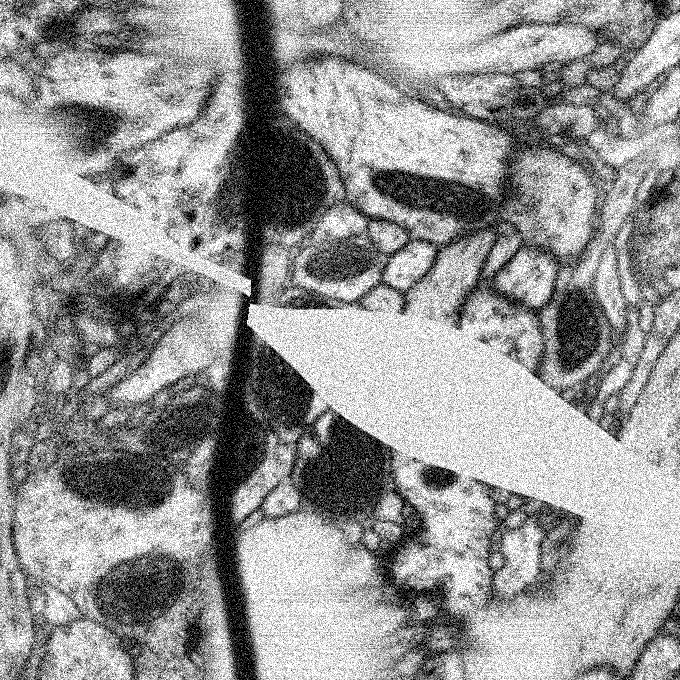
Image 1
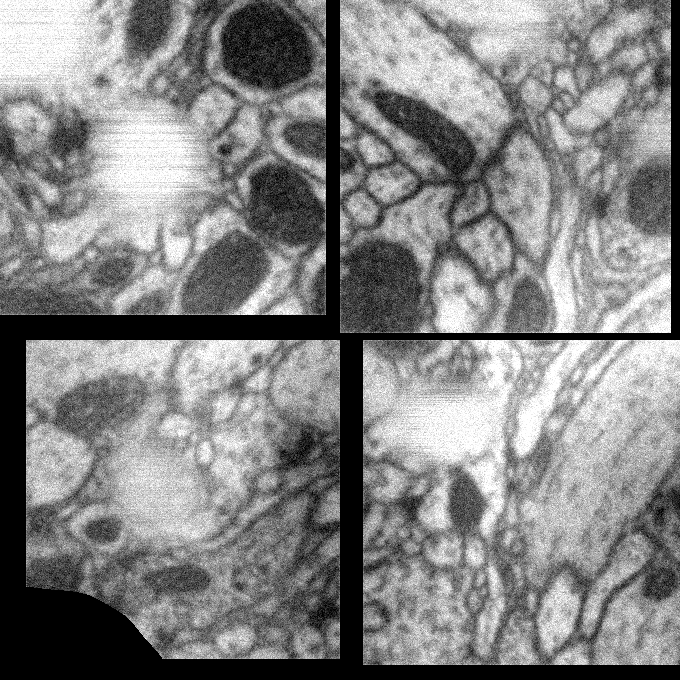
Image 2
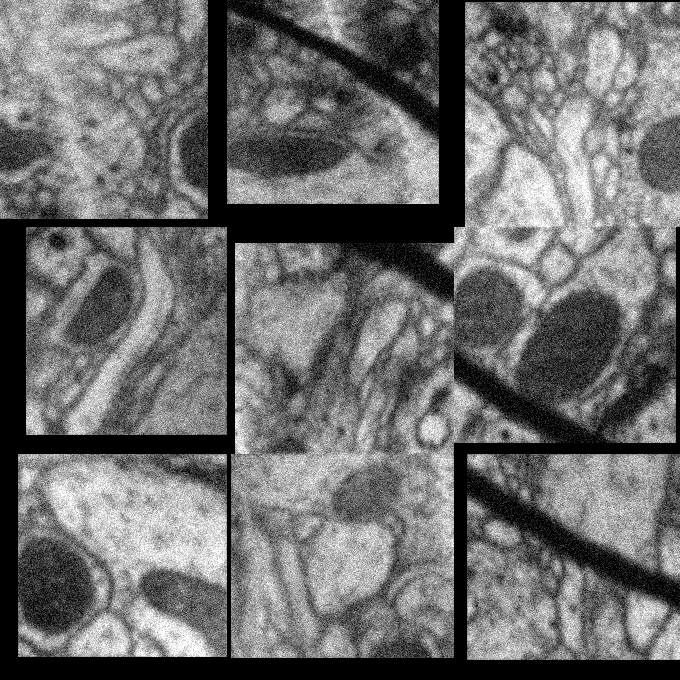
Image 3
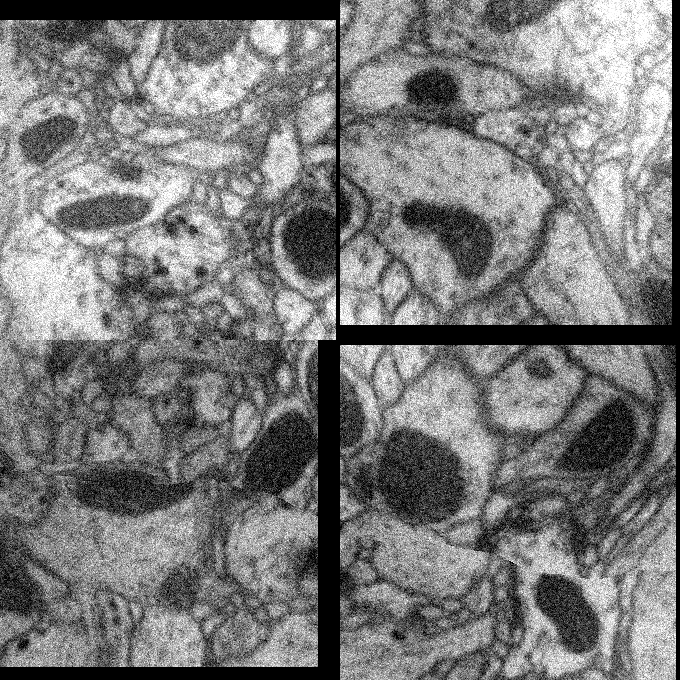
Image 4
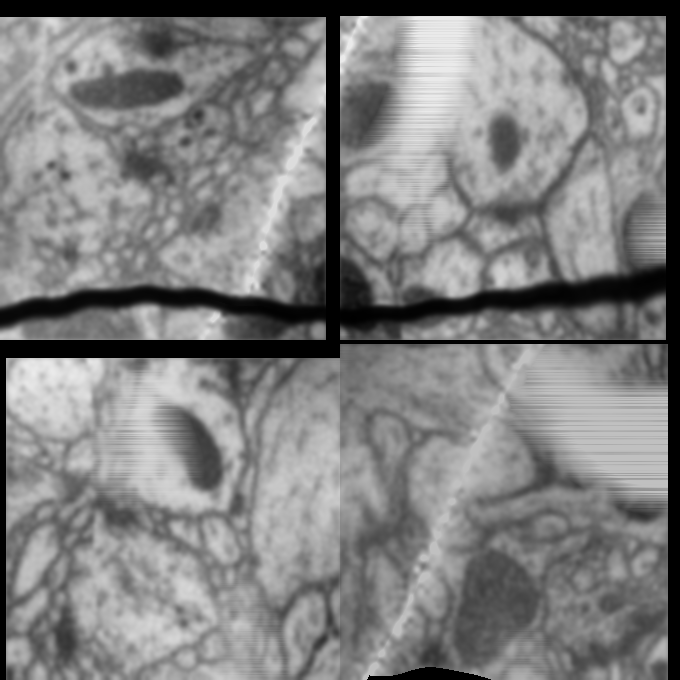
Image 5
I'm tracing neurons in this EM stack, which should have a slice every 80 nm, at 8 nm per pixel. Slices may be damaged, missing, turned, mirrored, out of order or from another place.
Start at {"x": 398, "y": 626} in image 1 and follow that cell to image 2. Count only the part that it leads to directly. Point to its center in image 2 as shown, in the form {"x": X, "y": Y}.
{"x": 389, "y": 485}

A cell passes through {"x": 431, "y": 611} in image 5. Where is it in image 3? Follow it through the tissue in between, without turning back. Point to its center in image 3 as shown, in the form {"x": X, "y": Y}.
{"x": 339, "y": 648}

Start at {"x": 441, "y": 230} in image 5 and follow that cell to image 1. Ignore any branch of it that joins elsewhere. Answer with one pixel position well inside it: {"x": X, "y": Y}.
{"x": 411, "y": 264}

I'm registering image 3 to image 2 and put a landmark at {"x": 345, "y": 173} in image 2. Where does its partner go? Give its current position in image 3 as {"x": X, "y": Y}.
{"x": 540, "y": 234}

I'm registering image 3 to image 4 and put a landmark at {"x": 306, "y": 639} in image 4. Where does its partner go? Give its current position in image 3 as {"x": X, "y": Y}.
{"x": 268, "y": 309}

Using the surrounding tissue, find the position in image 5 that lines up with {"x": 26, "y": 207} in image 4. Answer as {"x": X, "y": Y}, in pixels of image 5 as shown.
{"x": 44, "y": 78}

